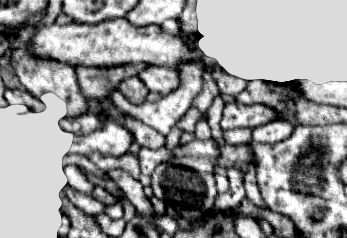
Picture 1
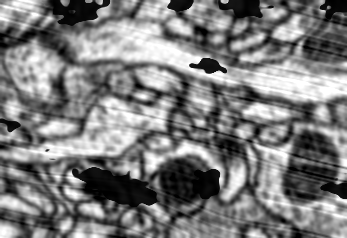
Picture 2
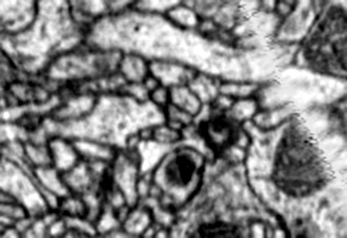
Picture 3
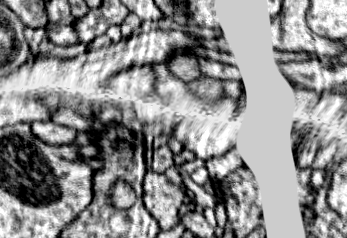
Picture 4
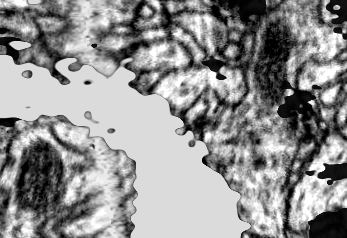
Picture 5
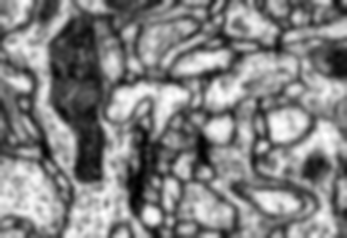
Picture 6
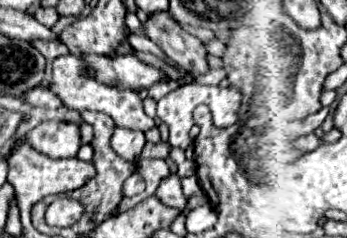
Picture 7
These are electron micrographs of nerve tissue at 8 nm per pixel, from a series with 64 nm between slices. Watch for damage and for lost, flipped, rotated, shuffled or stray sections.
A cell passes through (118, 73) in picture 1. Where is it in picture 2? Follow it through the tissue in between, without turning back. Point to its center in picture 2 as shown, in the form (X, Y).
(86, 80)

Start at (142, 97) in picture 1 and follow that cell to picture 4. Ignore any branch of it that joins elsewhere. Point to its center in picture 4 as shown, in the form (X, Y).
(184, 67)

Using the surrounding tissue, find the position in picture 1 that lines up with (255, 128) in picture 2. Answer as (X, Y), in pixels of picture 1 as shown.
(254, 127)

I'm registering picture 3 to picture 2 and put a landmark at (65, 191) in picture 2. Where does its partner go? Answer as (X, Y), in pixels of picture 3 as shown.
(55, 185)

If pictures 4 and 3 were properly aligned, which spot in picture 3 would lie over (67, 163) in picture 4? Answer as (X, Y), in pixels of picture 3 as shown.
(264, 147)

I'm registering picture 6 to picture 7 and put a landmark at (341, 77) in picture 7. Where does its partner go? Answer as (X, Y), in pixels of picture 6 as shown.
(3, 76)

